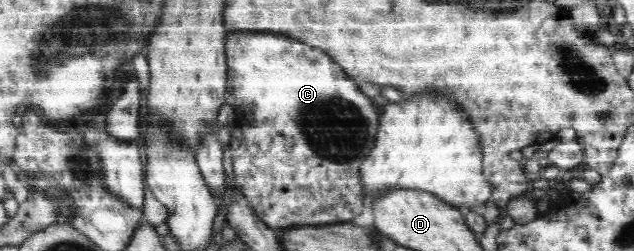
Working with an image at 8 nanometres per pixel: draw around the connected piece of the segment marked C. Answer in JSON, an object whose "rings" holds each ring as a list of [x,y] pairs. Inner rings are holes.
{"rings":[[[233,32],[229,33],[225,39],[226,64],[228,65],[226,103],[235,109],[248,107],[247,116],[251,119],[249,124],[236,127],[240,143],[237,149],[232,150],[234,183],[243,193],[248,204],[252,206],[252,210],[259,220],[275,231],[350,222],[354,217],[363,213],[363,184],[360,183],[359,169],[361,161],[367,157],[374,146],[377,127],[379,127],[379,113],[373,107],[371,99],[359,91],[355,81],[351,77],[347,77],[343,69],[337,63],[333,63],[333,59],[327,53],[323,53],[317,47],[305,45],[305,42],[285,39],[279,35],[263,32]]]}

